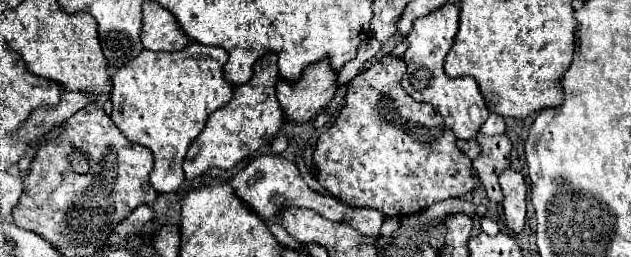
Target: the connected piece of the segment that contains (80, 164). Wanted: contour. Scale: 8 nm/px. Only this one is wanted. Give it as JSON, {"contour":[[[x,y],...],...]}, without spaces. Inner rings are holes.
{"contour":[[[72,152],[70,154],[70,166],[82,174],[82,172],[88,172],[90,170],[90,160],[86,160],[86,154],[84,152]]]}

